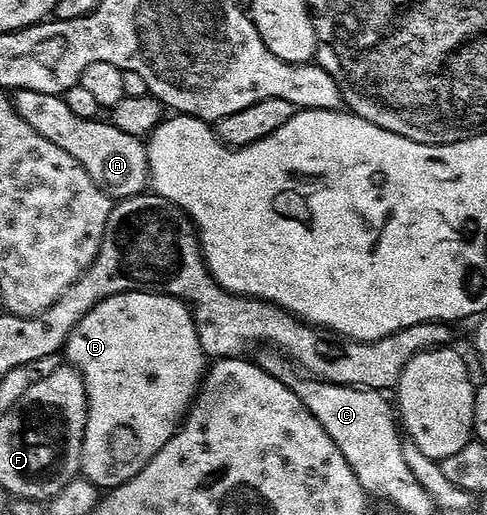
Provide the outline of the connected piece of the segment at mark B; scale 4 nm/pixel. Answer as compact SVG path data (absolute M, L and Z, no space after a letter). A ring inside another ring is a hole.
M128 292L107 298L88 312L69 336L68 363L85 378L89 421L81 455L84 475L98 489L112 490L135 478L167 446L197 398L207 371L207 357L199 342L188 304L159 292Z

